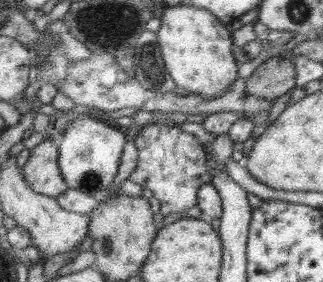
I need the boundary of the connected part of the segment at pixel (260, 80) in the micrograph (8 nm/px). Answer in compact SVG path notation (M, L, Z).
M285 54L270 57L246 78L245 91L263 99L277 99L296 87L295 74L294 61Z

